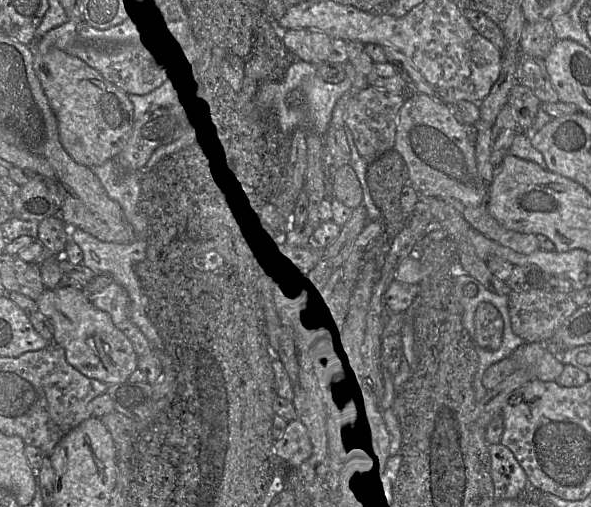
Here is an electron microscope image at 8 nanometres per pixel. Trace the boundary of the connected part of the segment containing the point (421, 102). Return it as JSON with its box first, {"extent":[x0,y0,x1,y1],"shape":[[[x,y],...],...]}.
{"extent":[394,85,540,254],"shape":[[[411,85],[404,95],[406,99],[399,111],[394,148],[406,162],[409,184],[421,196],[436,197],[449,203],[472,228],[503,246],[522,254],[540,249],[535,234],[508,230],[487,210],[489,184],[481,179],[477,170],[475,127],[459,122],[450,106],[437,96],[416,92]]]}

